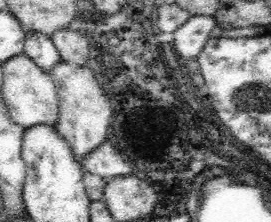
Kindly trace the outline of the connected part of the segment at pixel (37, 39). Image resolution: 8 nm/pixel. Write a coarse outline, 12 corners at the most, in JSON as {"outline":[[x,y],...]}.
{"outline":[[27,32],[24,52],[43,72],[61,61],[52,36]]}

